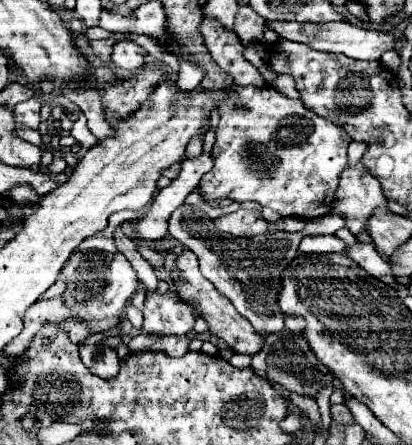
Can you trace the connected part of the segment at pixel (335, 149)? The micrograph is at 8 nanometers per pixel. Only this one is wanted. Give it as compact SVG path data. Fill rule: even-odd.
M237 87L237 93L241 93L241 103L245 105L245 109L237 109L233 101L221 105L221 117L215 129L217 139L211 151L213 169L201 177L199 191L207 195L209 201L225 197L239 203L255 201L263 207L275 209L283 217L315 219L331 213L339 175L347 167L347 147L351 143L351 137L345 133L345 129L305 109L299 99L289 99L281 95L277 89Z

